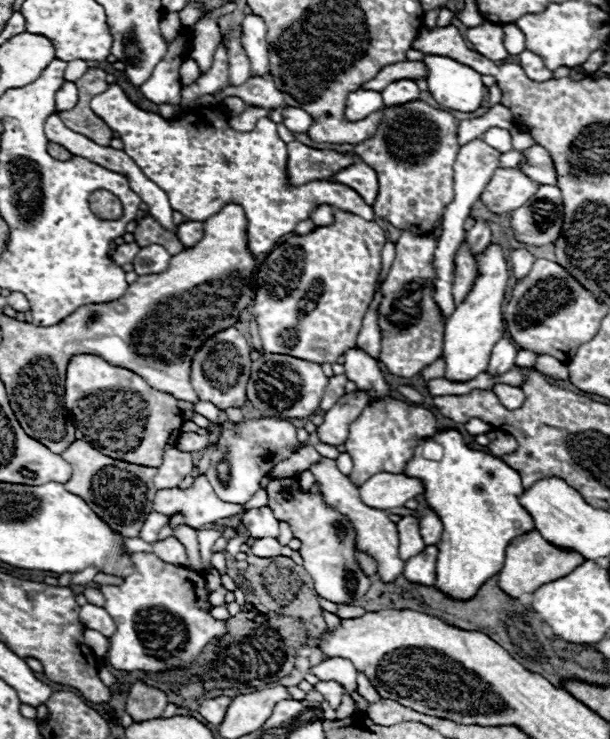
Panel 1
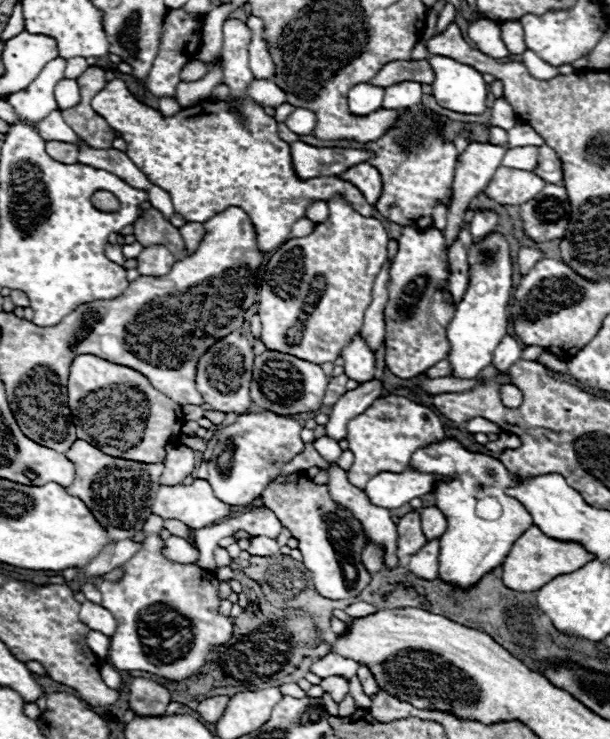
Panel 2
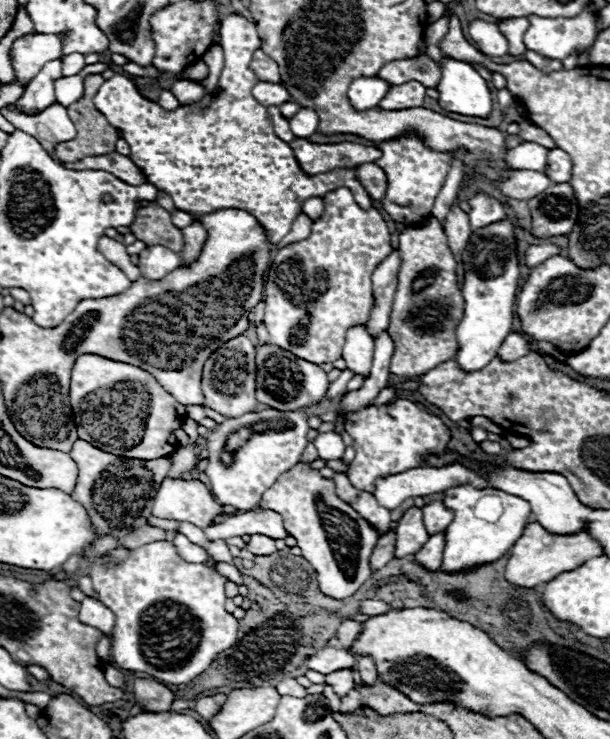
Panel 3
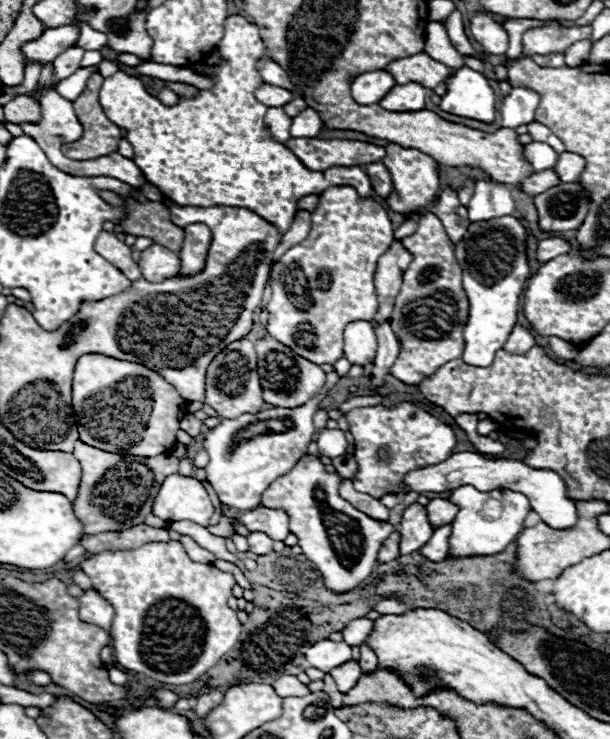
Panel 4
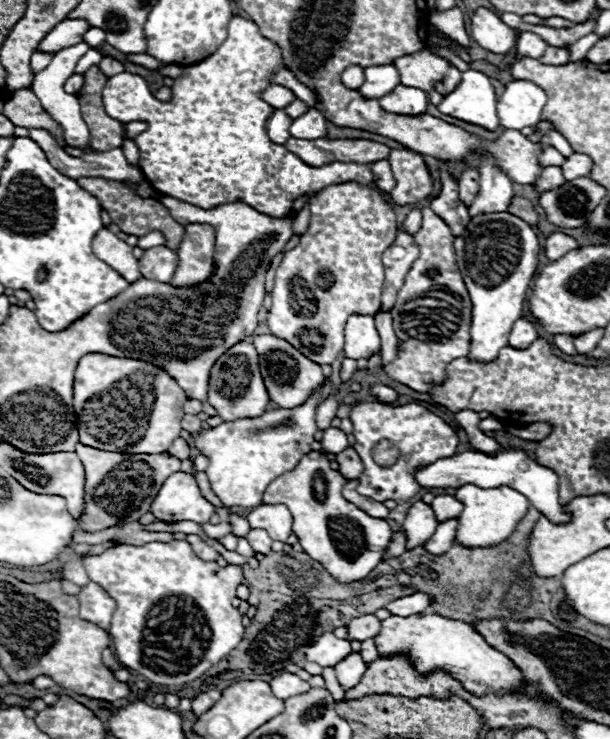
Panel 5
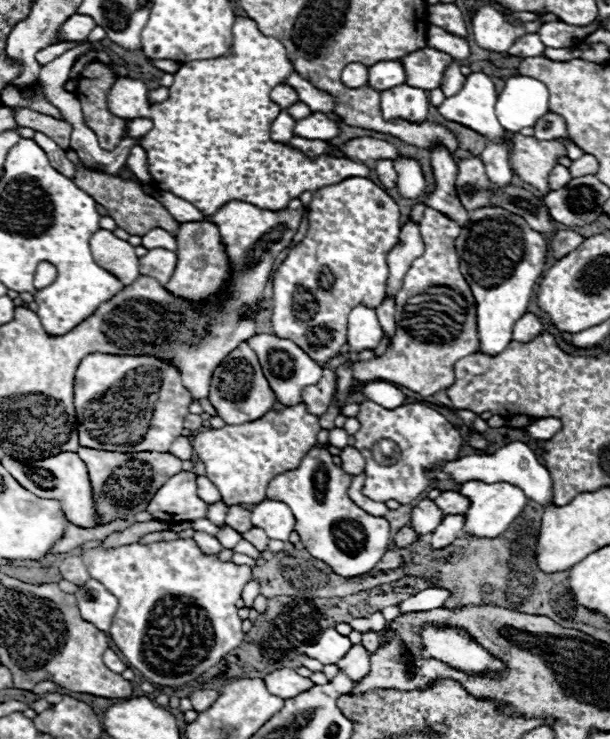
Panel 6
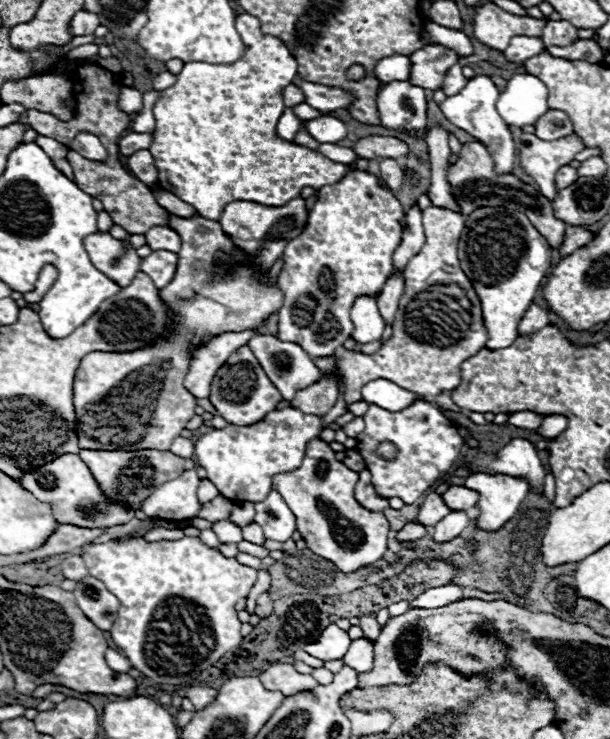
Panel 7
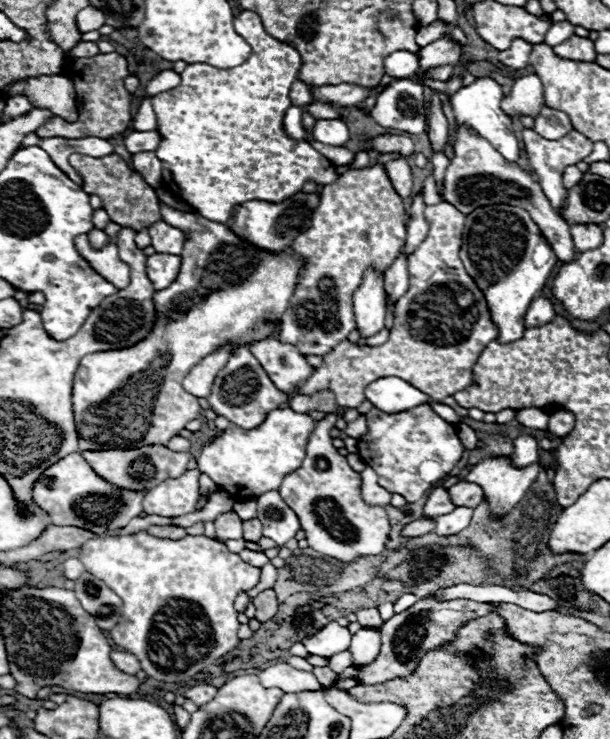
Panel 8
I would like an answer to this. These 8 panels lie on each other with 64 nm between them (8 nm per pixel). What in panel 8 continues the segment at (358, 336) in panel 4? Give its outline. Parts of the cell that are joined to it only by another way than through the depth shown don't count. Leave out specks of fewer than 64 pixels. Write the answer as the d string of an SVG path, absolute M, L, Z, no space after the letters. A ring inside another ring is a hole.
M368 272L362 286L354 292L354 320L362 338L370 338L384 328L384 306L384 282L374 272Z

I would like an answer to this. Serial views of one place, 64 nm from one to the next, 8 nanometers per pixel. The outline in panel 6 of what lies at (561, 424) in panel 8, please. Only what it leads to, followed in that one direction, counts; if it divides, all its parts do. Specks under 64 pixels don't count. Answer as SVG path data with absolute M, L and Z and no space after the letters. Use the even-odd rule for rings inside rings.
M556 418L536 420L534 424L524 426L522 430L524 430L530 438L534 438L534 440L548 440L548 438L552 438L552 436L560 430L560 420L556 420Z

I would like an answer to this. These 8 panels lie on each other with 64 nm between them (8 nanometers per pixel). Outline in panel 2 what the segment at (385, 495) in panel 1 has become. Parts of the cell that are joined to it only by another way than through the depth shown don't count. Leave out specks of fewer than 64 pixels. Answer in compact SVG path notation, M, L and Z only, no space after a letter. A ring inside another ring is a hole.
M380 472L366 484L366 496L374 506L392 510L398 508L412 498L420 498L432 492L432 476L420 472Z

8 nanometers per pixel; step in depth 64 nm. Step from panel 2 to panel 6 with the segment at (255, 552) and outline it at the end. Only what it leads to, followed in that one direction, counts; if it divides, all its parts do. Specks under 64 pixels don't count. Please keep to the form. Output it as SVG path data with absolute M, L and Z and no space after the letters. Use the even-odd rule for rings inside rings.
M250 528L246 534L242 534L242 538L244 540L248 540L256 550L260 550L260 552L264 552L264 550L268 550L268 536L266 536L266 532L262 532L262 528Z

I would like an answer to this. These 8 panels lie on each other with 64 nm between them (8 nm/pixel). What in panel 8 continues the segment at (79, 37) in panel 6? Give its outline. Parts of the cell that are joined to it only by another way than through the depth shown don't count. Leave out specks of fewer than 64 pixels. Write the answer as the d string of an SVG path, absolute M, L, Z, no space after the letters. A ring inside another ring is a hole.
M86 6L84 10L78 12L78 16L76 16L76 28L82 30L82 34L98 30L100 26L104 26L104 12L102 10Z

